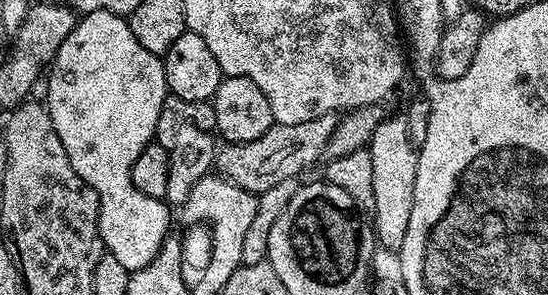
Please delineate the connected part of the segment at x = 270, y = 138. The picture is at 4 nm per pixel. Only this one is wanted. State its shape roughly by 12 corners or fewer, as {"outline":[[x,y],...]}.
{"outline":[[339,116],[275,123],[216,155],[217,174],[261,193],[321,160]]}

